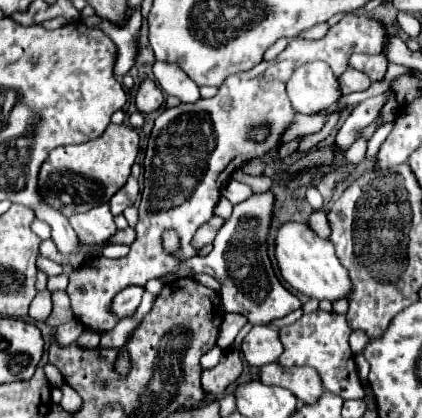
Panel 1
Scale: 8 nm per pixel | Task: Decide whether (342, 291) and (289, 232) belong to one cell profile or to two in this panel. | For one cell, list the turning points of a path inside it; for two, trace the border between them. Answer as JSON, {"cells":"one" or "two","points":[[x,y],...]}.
{"cells":"one","points":[[315,262]]}

